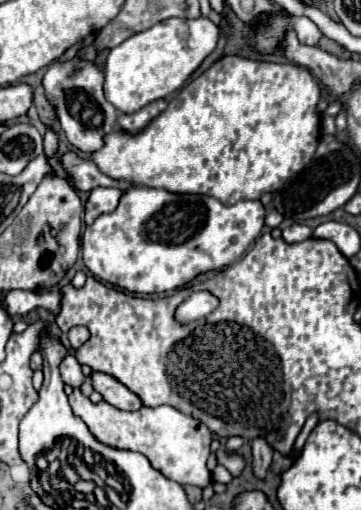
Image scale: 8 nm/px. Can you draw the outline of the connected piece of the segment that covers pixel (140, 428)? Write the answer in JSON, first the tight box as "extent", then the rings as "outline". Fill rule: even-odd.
{"extent":[70,388,212,486],"outline":[[[78,388],[70,394],[70,406],[74,416],[84,420],[88,430],[94,438],[110,448],[116,450],[132,450],[144,454],[150,464],[162,472],[166,478],[186,486],[208,486],[212,482],[212,474],[206,468],[206,460],[210,456],[210,442],[212,432],[200,420],[186,416],[170,406],[156,406],[156,408],[140,408],[136,412],[124,412],[108,402],[92,404]]]}

